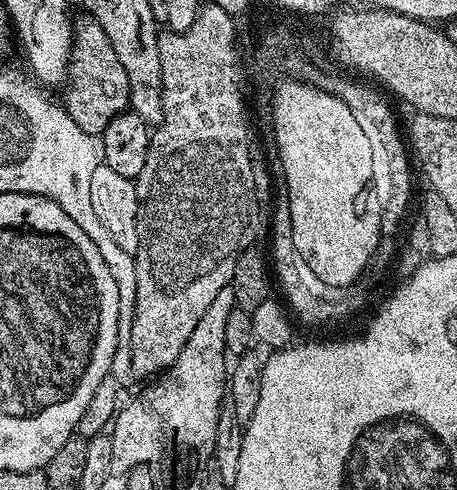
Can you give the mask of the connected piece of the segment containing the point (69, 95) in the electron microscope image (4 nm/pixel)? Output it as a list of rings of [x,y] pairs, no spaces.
[[[77,18],[74,23],[72,58],[68,60],[68,73],[62,87],[62,106],[78,129],[101,136],[114,117],[129,110],[130,81],[126,69],[122,69],[122,61],[118,61],[118,53],[114,53],[114,45],[110,45],[110,37],[106,37],[106,29],[94,18],[80,18],[84,19]]]

